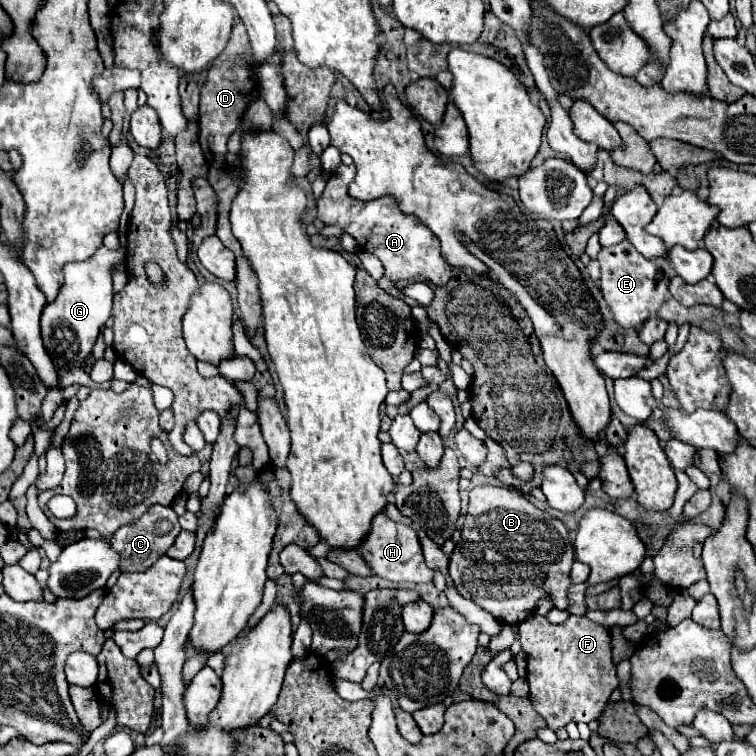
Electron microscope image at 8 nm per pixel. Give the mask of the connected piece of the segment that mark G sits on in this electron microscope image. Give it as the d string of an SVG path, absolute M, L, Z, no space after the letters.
M105 246L97 248L91 260L65 264L63 276L65 282L55 298L55 302L47 304L41 314L41 336L45 350L57 368L83 364L83 360L93 352L95 340L99 336L101 326L111 316L113 288L111 288L111 268L125 260L125 248L109 250Z

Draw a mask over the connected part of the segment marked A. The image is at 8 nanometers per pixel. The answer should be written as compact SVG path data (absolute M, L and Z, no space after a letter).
M339 166L327 180L327 188L317 200L317 210L319 210L317 218L323 224L341 226L343 232L351 234L363 250L375 254L383 262L385 278L389 280L427 280L437 286L449 282L451 266L441 256L437 236L425 224L421 224L421 220L415 220L415 216L401 212L393 196L381 196L369 202L351 198L345 192L345 166Z

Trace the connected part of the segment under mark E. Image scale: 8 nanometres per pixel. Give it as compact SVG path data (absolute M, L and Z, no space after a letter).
M623 240L621 244L613 248L601 248L599 252L599 264L601 264L601 280L599 288L601 294L613 314L613 320L623 330L639 330L645 320L663 306L669 292L669 280L676 276L676 270L668 258L645 258L641 256L629 240Z

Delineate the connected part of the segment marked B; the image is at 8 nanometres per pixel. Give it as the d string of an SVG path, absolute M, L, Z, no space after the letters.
M485 484L469 492L461 540L449 556L449 576L463 598L473 600L499 622L523 622L547 598L555 608L569 610L571 560L573 546L561 520L535 508L517 488Z

